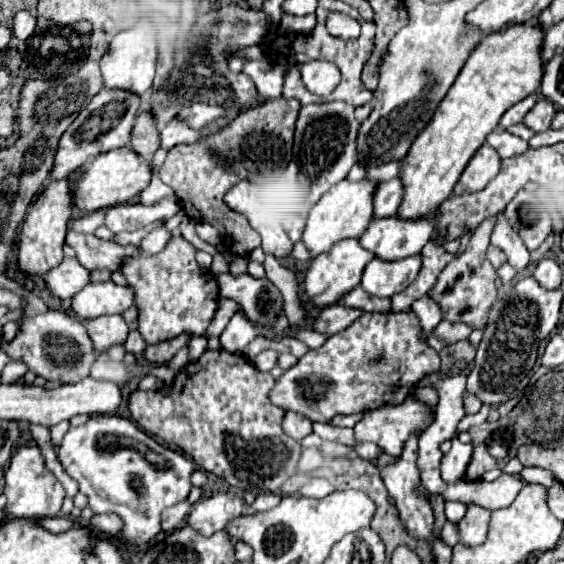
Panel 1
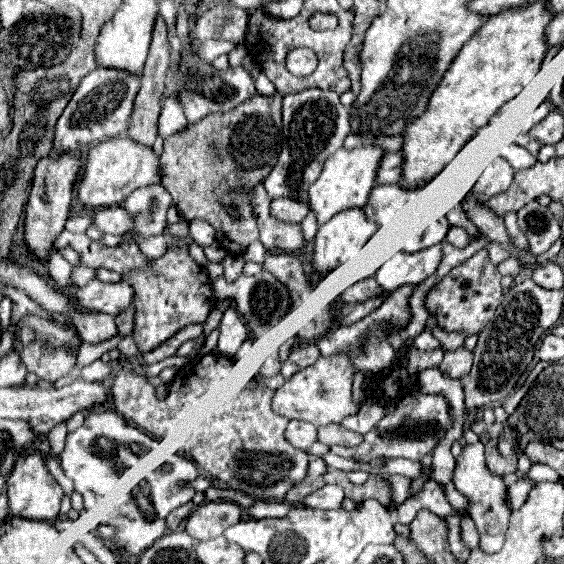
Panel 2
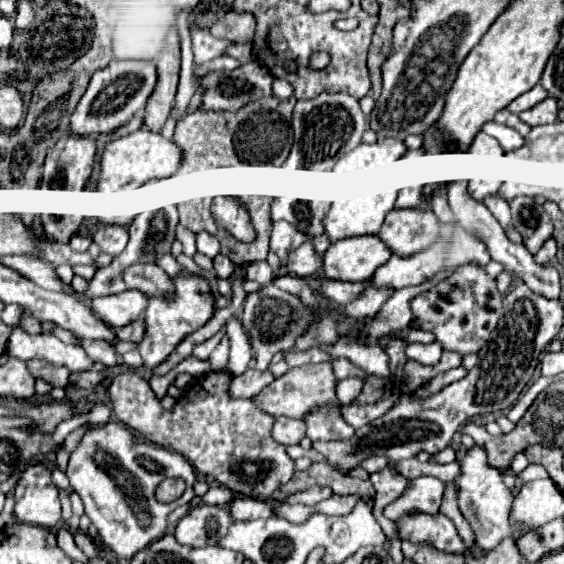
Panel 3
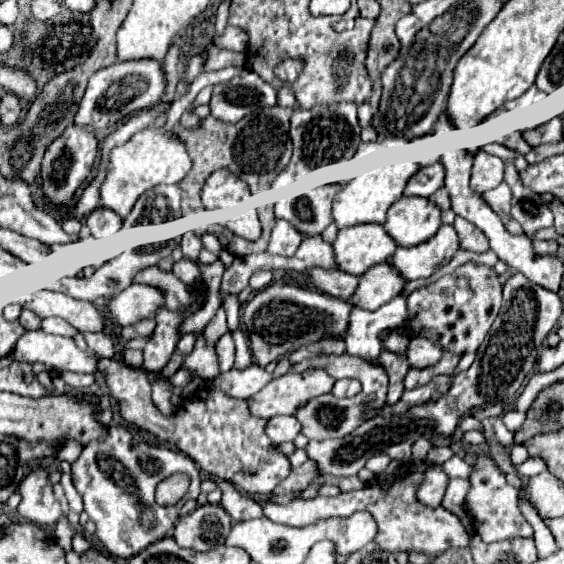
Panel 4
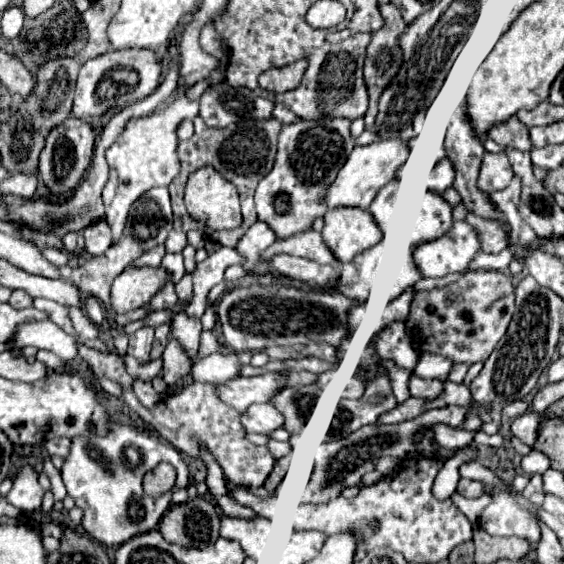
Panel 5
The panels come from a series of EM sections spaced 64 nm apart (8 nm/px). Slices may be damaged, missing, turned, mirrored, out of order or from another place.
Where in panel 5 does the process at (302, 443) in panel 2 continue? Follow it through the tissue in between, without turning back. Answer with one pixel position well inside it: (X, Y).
(263, 419)

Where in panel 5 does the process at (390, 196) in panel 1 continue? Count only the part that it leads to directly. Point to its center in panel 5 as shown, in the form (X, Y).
(442, 176)

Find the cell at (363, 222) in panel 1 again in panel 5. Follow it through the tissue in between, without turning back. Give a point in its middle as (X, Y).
(369, 169)

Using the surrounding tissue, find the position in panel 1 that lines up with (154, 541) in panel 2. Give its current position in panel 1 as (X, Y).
(150, 536)

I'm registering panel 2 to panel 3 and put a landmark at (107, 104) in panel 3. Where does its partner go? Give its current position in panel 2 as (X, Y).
(97, 106)

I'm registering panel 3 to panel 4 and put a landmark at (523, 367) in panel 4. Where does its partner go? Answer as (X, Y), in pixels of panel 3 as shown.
(522, 377)

